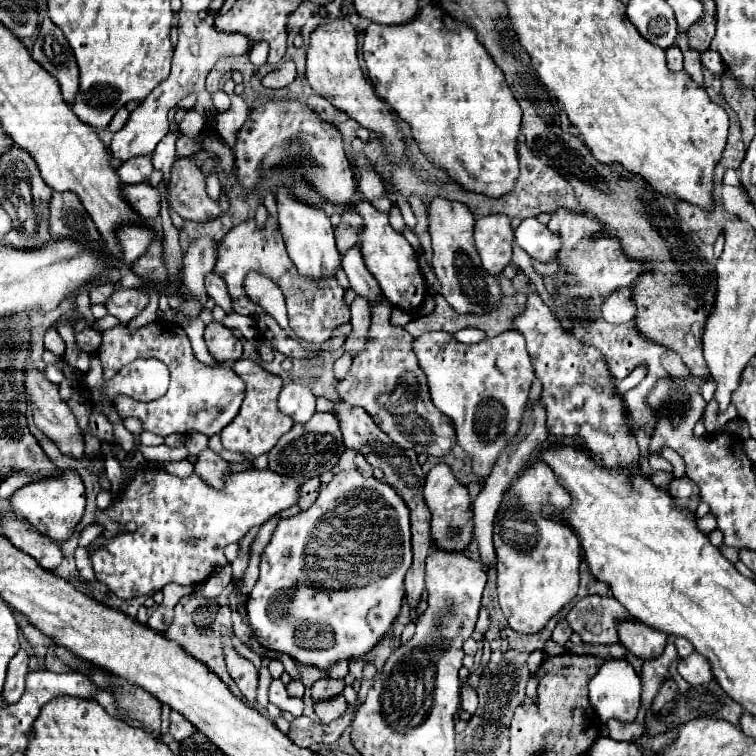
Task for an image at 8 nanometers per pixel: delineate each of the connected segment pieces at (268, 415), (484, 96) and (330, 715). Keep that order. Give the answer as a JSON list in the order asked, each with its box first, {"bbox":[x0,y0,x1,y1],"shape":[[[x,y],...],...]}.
[{"bbox":[220,359,294,457],"shape":[[[238,359],[232,365],[232,369],[246,383],[246,397],[240,407],[240,413],[236,415],[236,421],[232,421],[232,425],[226,425],[220,431],[220,439],[222,439],[224,449],[228,449],[228,451],[258,457],[258,455],[268,453],[268,449],[272,449],[278,443],[278,439],[284,433],[288,433],[288,429],[292,429],[292,425],[294,425],[294,421],[288,415],[280,413],[280,409],[276,405],[276,399],[278,399],[278,393],[280,393],[284,381],[282,381],[282,377],[264,371],[260,365],[256,365],[248,359]]]},{"bbox":[362,5,522,197],"shape":[[[424,5],[408,23],[384,27],[376,23],[368,25],[362,51],[378,97],[388,101],[390,107],[410,123],[418,147],[434,165],[446,169],[450,177],[468,191],[488,197],[502,197],[512,191],[518,179],[516,141],[520,135],[522,109],[512,97],[504,73],[496,69],[492,57],[488,57],[476,33],[472,33],[472,25],[450,19],[436,5]]]},{"bbox":[314,695,346,723],"shape":[[[336,695],[336,697],[328,699],[328,701],[316,703],[314,705],[314,713],[318,715],[318,719],[322,723],[332,723],[332,721],[340,719],[346,713],[346,699],[344,699],[344,695]]]}]

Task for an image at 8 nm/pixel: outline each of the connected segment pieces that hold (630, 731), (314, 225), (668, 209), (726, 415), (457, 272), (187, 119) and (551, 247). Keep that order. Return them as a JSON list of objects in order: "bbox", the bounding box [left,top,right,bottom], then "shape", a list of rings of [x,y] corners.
[{"bbox":[606,719,644,741],"shape":[[[612,719],[606,725],[608,725],[608,731],[610,731],[610,737],[616,739],[616,741],[634,741],[636,737],[640,737],[644,733],[644,727],[638,725],[636,721],[620,723],[620,721]]]},{"bbox":[276,189,342,281],"shape":[[[280,189],[276,193],[278,203],[278,221],[280,221],[280,233],[286,243],[288,255],[294,261],[300,277],[308,281],[328,281],[334,279],[336,273],[342,269],[342,253],[336,247],[334,229],[330,225],[330,219],[324,215],[324,211],[310,209],[302,201],[294,199],[288,191]]]},{"bbox":[560,171,716,379],"shape":[[[568,171],[560,173],[574,189],[582,213],[600,221],[602,229],[596,237],[616,237],[624,253],[652,265],[652,271],[640,273],[632,285],[632,301],[636,305],[634,321],[638,331],[650,341],[678,353],[692,375],[702,379],[708,377],[708,367],[702,357],[702,327],[714,305],[716,273],[714,265],[700,255],[698,245],[680,229],[674,199],[656,193],[646,181],[604,177],[588,181]]]},{"bbox":[702,399,738,433],"shape":[[[712,399],[712,401],[706,405],[704,413],[702,413],[702,423],[704,423],[704,427],[706,427],[708,433],[716,433],[716,431],[720,431],[720,429],[724,427],[726,421],[734,419],[736,415],[738,415],[738,413],[736,413],[736,407],[734,407],[734,405],[730,405],[724,413],[718,413],[718,405],[716,405],[716,401]]]},{"bbox":[428,195,502,313],"shape":[[[436,195],[428,203],[428,223],[434,249],[432,267],[440,285],[440,293],[458,313],[482,313],[484,309],[492,309],[502,293],[498,281],[488,275],[480,265],[480,257],[472,239],[474,215],[470,213],[470,209],[464,203],[448,201]]]},{"bbox":[178,109,205,140],"shape":[[[190,109],[178,125],[181,130],[181,134],[196,140],[204,129],[205,120],[193,109]]]},{"bbox":[516,217,560,261],"shape":[[[528,217],[516,229],[516,243],[538,261],[552,261],[560,249],[560,239],[548,231],[546,225],[538,223],[536,217]]]}]

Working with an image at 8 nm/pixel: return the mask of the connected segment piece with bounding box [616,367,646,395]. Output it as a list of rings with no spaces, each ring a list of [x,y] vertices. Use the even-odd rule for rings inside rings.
[[[638,367],[638,369],[636,369],[636,371],[632,371],[632,373],[622,381],[622,383],[618,383],[618,385],[616,385],[616,391],[622,395],[622,393],[626,393],[628,389],[636,387],[644,377],[646,377],[646,369],[644,369],[644,367]]]

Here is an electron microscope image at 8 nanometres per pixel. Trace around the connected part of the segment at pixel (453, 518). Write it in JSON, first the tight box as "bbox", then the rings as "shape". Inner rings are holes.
{"bbox":[424,463,474,551],"shape":[[[438,463],[432,467],[424,487],[424,499],[432,511],[432,543],[440,545],[442,549],[456,549],[464,551],[474,541],[474,523],[472,523],[472,501],[468,497],[468,489],[454,477],[448,465]]]}

